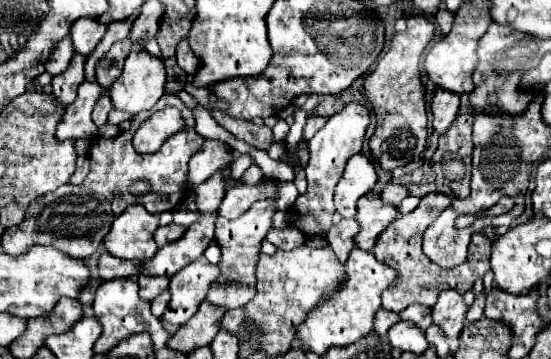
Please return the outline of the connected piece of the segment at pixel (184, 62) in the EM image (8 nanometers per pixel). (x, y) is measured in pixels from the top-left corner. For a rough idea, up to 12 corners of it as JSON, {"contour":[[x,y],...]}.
{"contour":[[187,39],[177,45],[177,65],[185,73],[197,71],[197,55]]}

